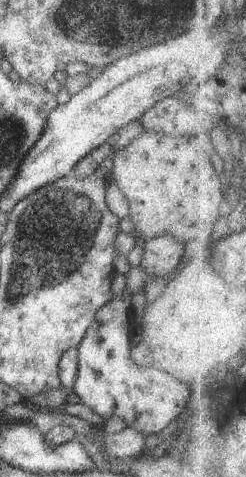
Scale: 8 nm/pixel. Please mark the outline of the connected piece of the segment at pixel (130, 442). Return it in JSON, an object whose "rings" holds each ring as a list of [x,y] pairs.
{"rings":[[[126,427],[118,433],[104,435],[104,451],[108,456],[119,459],[133,458],[146,453],[146,436],[132,427]]]}

